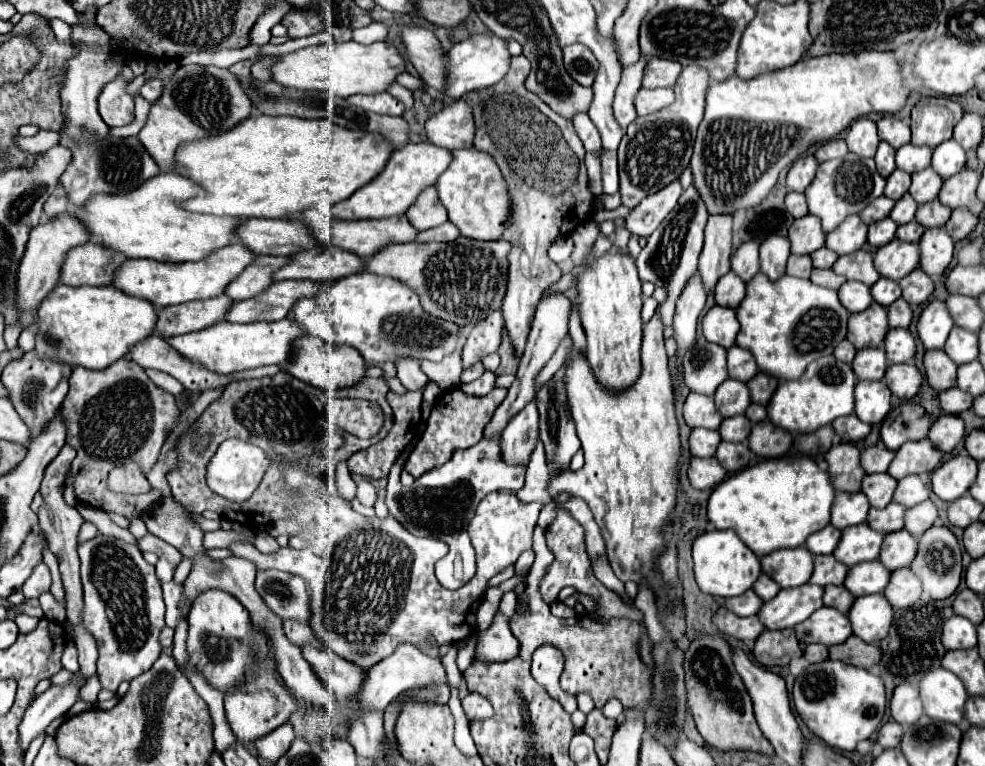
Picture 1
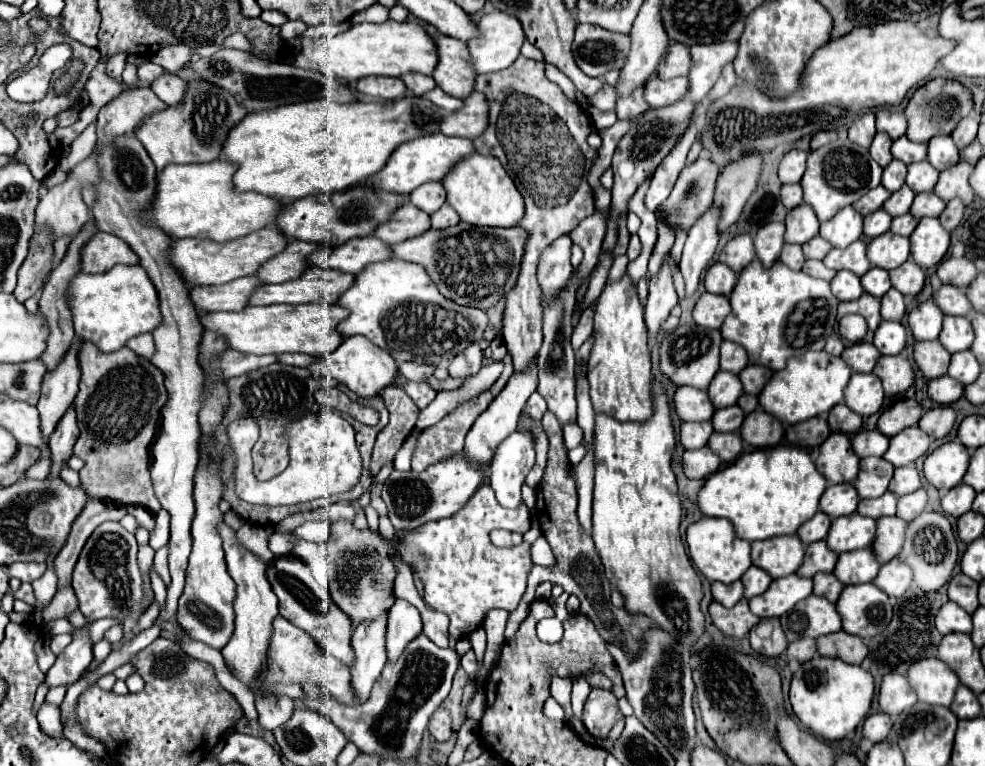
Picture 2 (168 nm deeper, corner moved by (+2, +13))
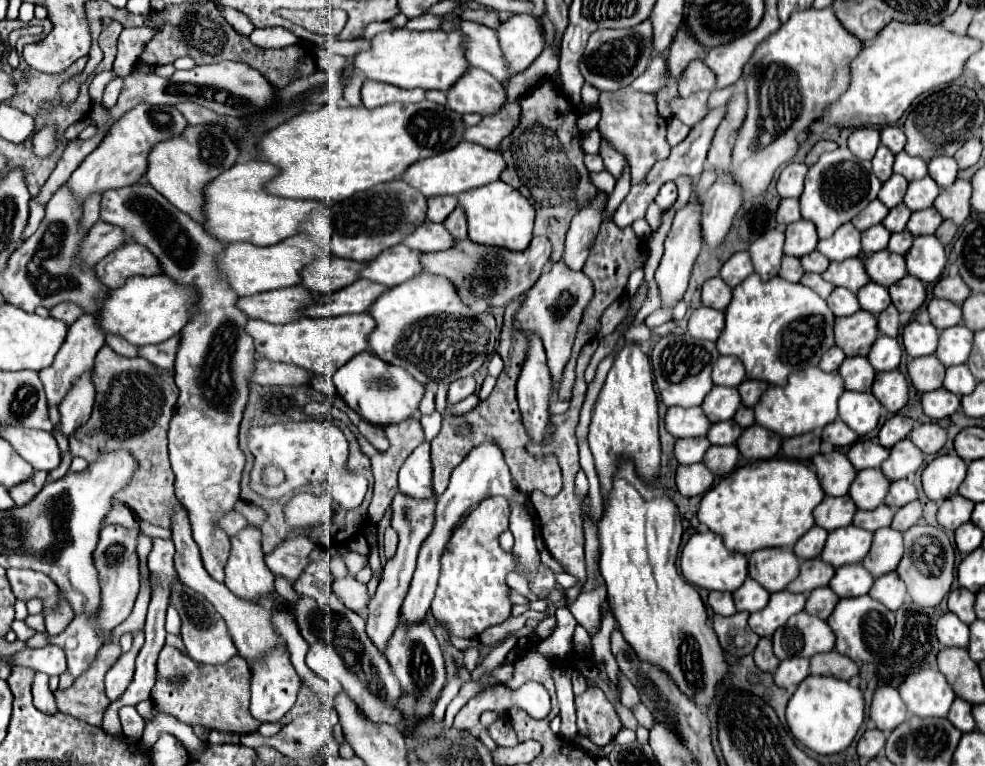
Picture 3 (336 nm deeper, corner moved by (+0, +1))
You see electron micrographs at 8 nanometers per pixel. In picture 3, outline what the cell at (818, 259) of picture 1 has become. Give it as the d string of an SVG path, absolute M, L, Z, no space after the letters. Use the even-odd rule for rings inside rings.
M818 250L802 256L800 262L802 262L804 272L818 272L818 274L822 274L828 268L828 264L830 264L830 260L826 256L822 256Z

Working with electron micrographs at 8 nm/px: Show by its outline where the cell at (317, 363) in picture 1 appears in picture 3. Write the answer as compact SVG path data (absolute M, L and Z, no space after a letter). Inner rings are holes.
M364 350L358 356L354 356L352 362L346 362L334 374L334 384L338 388L338 394L344 398L344 402L366 422L376 426L400 424L412 418L418 412L420 400L424 396L424 384L416 382L416 378L408 374L404 368L380 360L370 350Z

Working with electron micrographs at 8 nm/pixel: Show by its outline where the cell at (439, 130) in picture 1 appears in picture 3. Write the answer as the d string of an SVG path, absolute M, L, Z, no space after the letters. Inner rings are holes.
M510 102L508 106L504 106L504 110L500 110L494 116L484 116L480 120L480 124L466 128L464 138L468 142L476 142L484 148L500 148L500 142L512 134L512 130L518 126L520 122L520 104L518 102Z

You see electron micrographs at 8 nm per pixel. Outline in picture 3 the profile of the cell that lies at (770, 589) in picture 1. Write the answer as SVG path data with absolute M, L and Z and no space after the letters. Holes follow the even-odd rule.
M748 578L744 584L734 592L734 604L736 610L746 610L746 612L758 612L762 610L770 600L770 592L764 590L756 580Z

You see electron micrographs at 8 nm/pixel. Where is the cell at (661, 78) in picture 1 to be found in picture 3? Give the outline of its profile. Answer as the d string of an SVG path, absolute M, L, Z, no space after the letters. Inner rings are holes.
M694 60L684 74L680 76L680 84L678 84L678 92L682 98L700 92L700 90L716 90L716 74L700 60Z

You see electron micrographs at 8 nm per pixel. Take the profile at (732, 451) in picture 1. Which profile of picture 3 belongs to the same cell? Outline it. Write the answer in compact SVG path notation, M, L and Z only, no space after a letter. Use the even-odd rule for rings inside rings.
M734 444L732 446L710 446L702 462L714 476L726 476L736 468L738 448Z

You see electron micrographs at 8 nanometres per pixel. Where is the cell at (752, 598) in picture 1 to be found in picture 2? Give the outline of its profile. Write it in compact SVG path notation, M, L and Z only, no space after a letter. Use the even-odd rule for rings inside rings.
M714 582L712 584L712 596L716 602L722 602L722 606L732 608L744 598L744 584L742 582L734 582L734 584Z

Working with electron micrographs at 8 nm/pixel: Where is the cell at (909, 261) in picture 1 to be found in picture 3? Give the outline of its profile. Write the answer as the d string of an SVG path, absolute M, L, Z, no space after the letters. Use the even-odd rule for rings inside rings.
M880 250L874 252L872 256L866 258L864 262L866 272L872 282L880 286L892 286L906 274L906 260L900 254L892 254L890 250Z

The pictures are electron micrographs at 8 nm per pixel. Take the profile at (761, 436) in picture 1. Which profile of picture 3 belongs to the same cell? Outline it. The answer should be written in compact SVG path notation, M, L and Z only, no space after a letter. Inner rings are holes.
M754 424L742 430L740 440L736 440L736 448L748 460L774 458L780 450L780 436L776 436L774 432L768 432L760 424Z

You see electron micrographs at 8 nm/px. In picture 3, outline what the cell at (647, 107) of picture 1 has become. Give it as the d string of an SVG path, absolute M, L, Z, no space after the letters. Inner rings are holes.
M696 92L688 98L676 98L672 100L672 112L678 116L684 124L694 126L708 114L708 92Z

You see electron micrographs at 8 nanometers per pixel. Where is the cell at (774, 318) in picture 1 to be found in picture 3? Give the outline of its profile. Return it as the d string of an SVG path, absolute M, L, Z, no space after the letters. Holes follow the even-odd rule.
M752 274L732 288L726 326L716 340L716 348L720 354L738 356L746 368L746 378L784 386L790 372L818 366L822 354L834 346L832 330L834 316L826 300L816 296L808 286L792 284L778 276L764 282Z

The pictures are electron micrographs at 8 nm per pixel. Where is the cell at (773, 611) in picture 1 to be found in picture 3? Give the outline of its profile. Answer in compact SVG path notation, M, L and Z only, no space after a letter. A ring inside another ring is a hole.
M774 592L770 596L770 602L766 608L750 614L748 624L758 636L770 638L780 626L786 624L786 620L798 612L804 610L806 596L804 594L792 594L792 592Z

